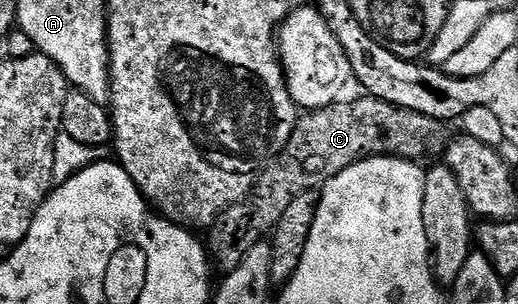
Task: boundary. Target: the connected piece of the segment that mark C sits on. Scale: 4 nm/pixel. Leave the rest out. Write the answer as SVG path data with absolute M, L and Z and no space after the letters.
M366 94L360 95L360 97L360 100L344 99L327 108L308 111L306 114L300 115L299 122L296 124L282 156L274 166L268 168L260 176L254 193L240 204L236 204L232 211L226 213L219 223L206 233L205 247L214 267L218 271L220 268L220 273L226 274L237 270L237 266L241 266L245 254L249 254L249 250L253 250L253 246L260 244L264 237L275 231L281 216L289 207L289 202L298 195L322 189L323 185L329 183L334 176L341 174L341 170L353 166L358 160L368 156L393 156L401 160L419 162L422 161L421 158L426 152L433 151L435 147L440 143L441 146L448 139L447 132L443 129L446 128L444 121L434 120L425 114L417 114L413 110L398 108L389 102L381 102Z

